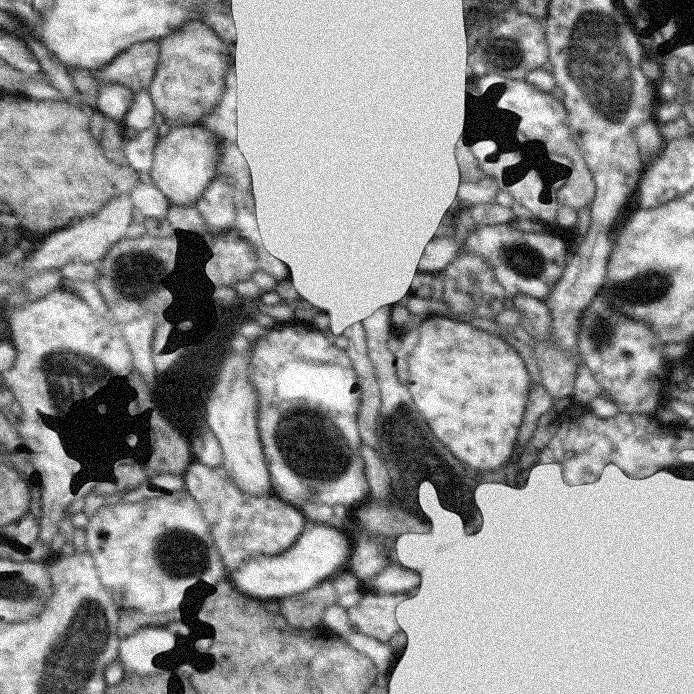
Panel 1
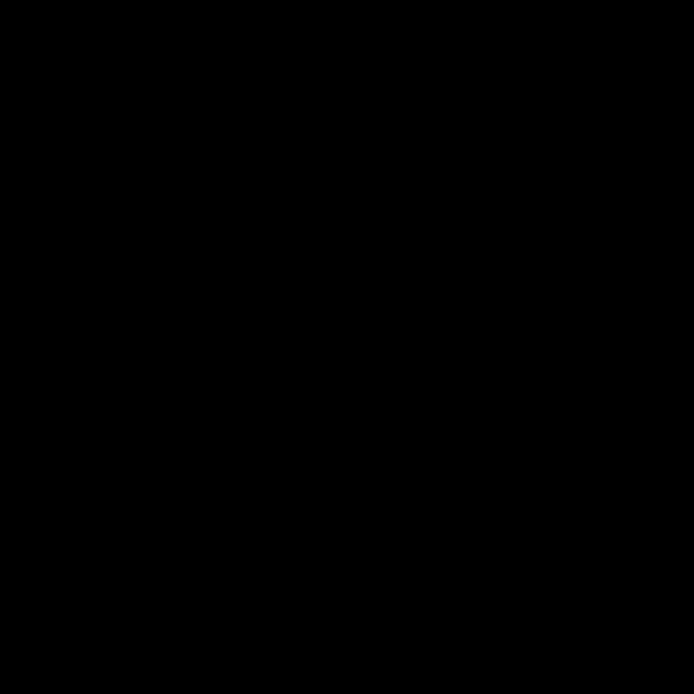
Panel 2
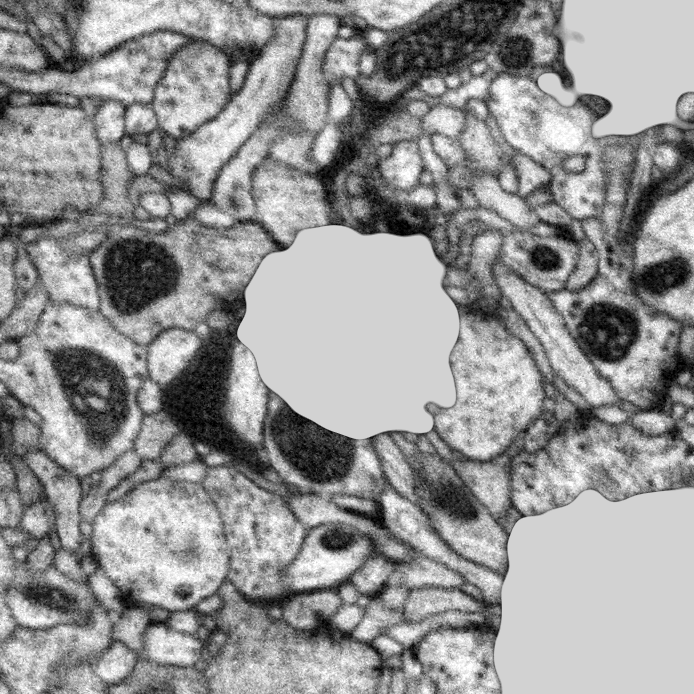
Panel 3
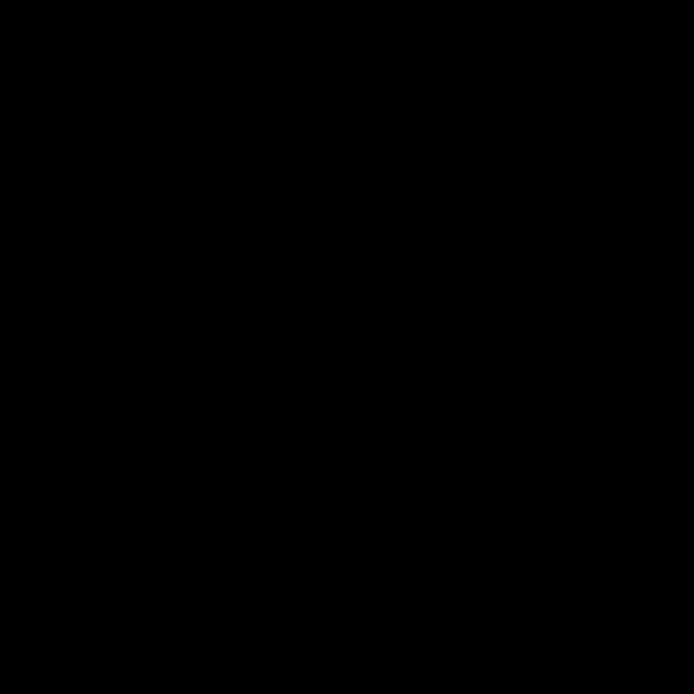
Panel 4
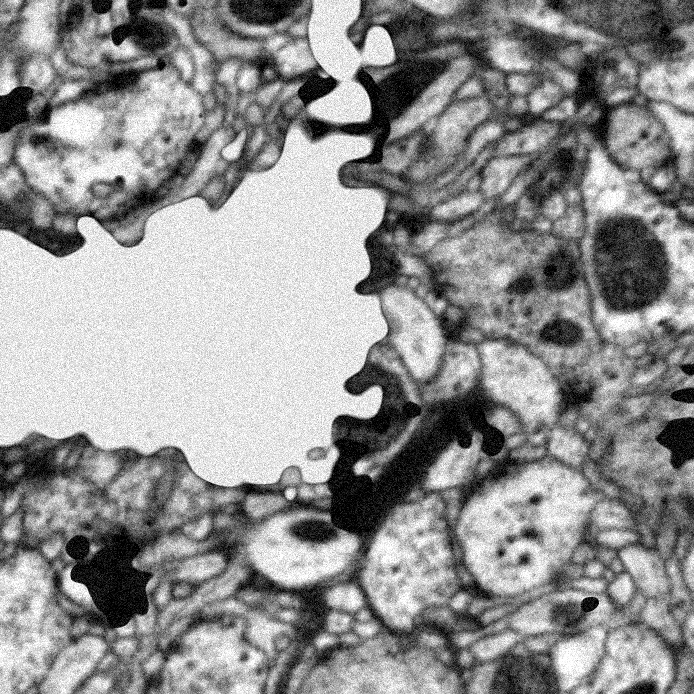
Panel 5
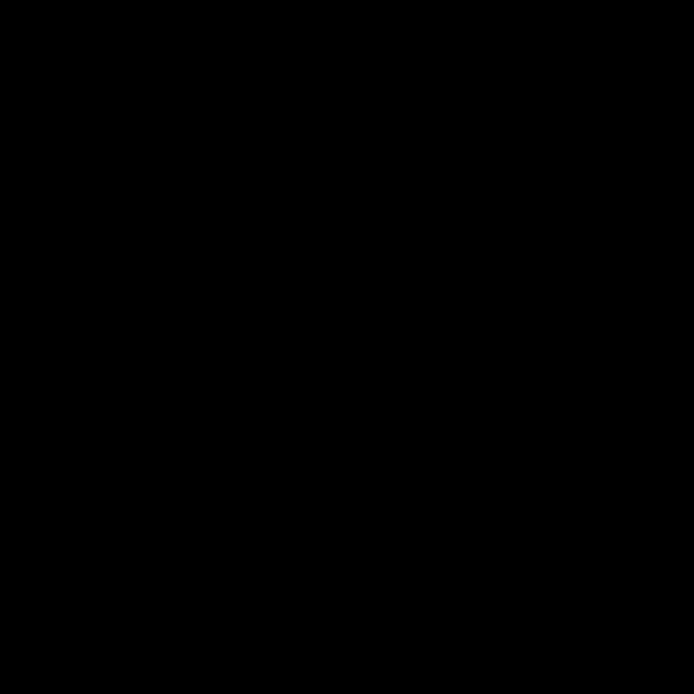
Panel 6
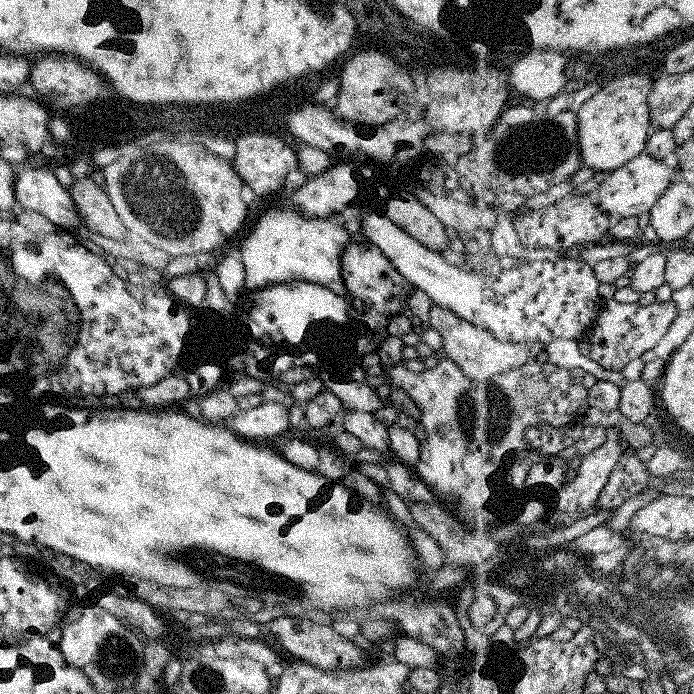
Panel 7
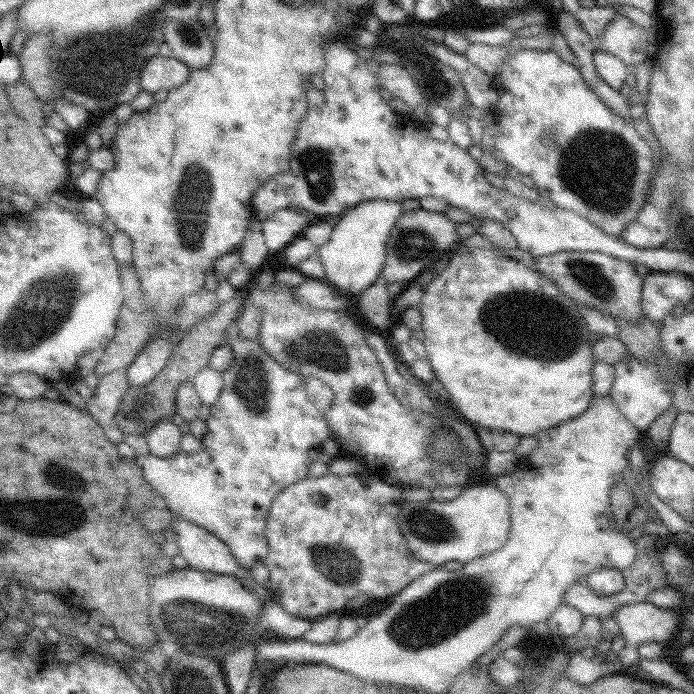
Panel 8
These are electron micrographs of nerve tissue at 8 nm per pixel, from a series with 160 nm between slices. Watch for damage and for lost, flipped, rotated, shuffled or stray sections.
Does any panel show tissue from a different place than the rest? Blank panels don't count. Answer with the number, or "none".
7

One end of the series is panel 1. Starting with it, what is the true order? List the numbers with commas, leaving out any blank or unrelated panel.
1, 3, 5, 8

